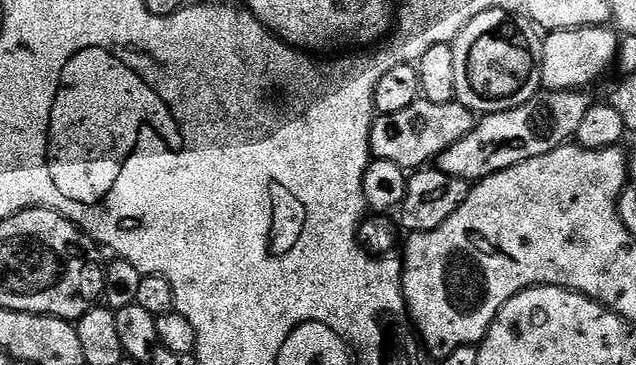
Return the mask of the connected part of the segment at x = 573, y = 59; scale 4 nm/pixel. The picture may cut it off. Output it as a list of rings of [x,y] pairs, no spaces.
[[[607,25],[550,32],[543,40],[543,87],[548,91],[590,88],[590,83],[597,82],[613,67],[619,54],[619,41],[620,36]]]

